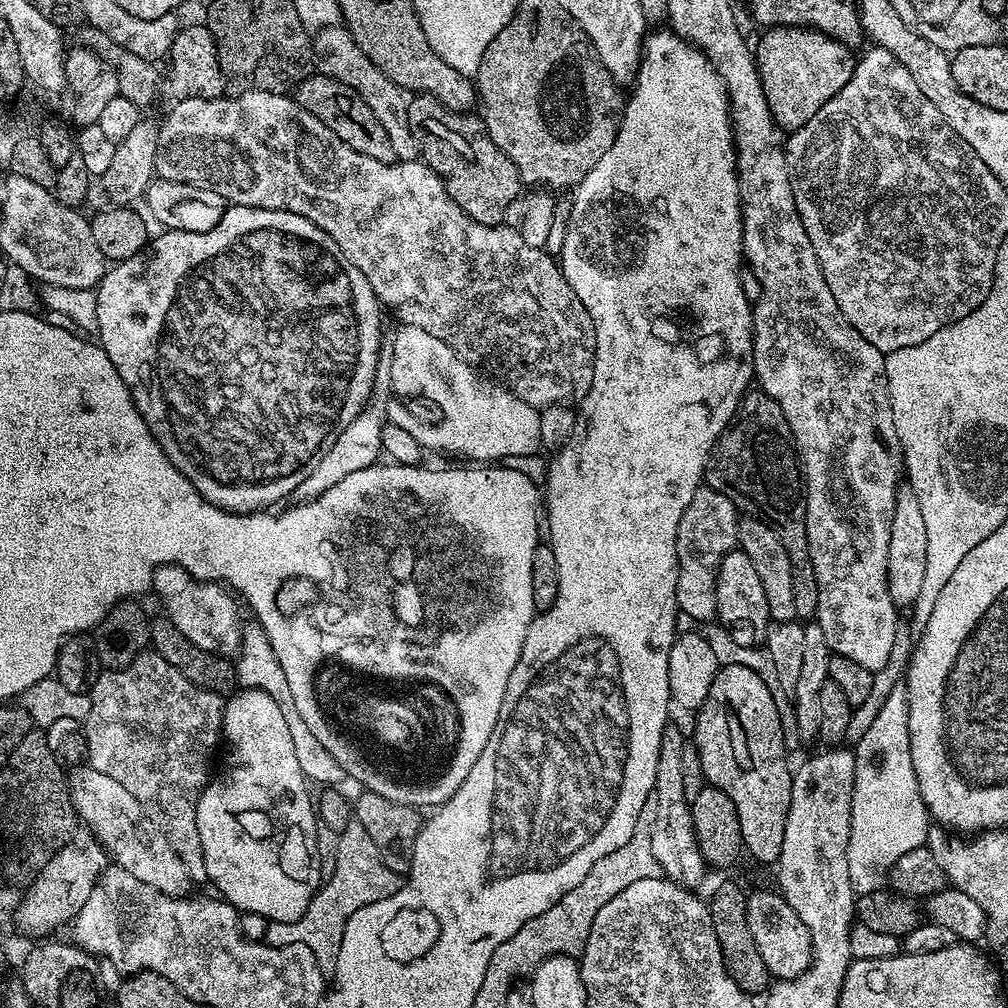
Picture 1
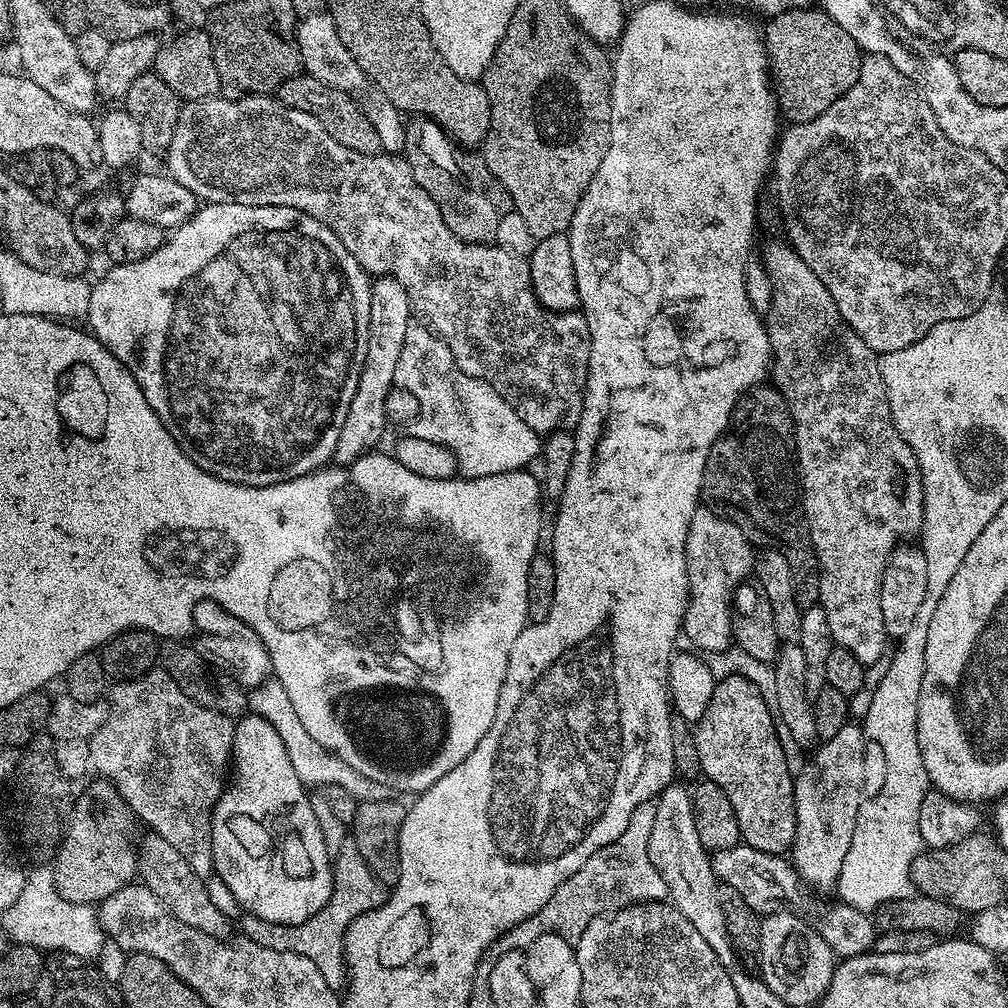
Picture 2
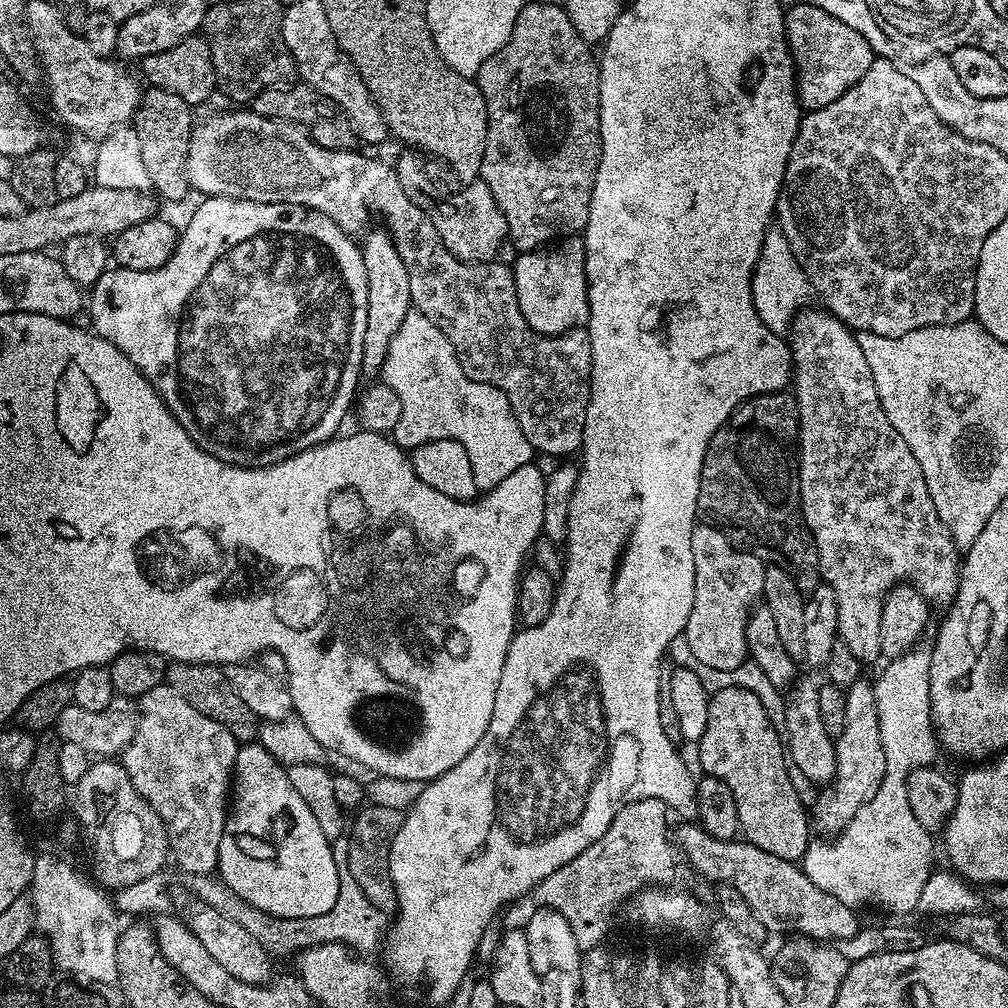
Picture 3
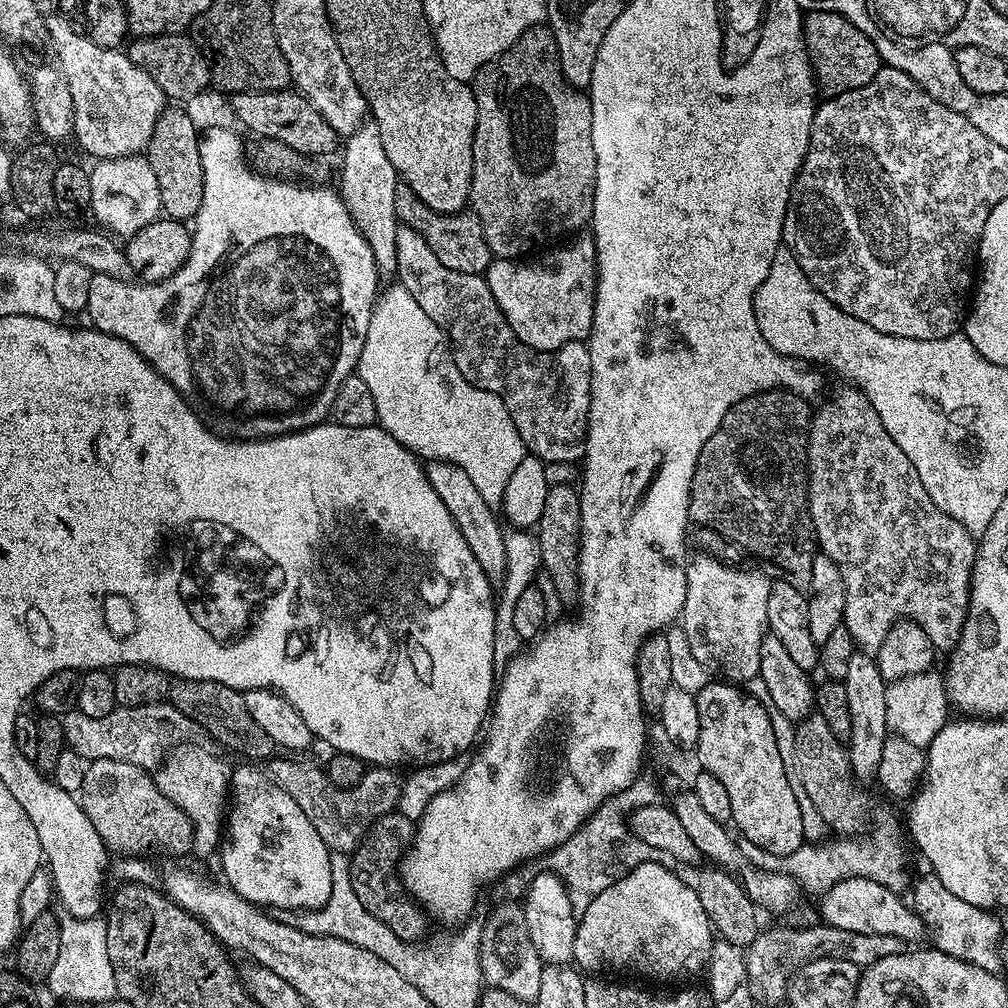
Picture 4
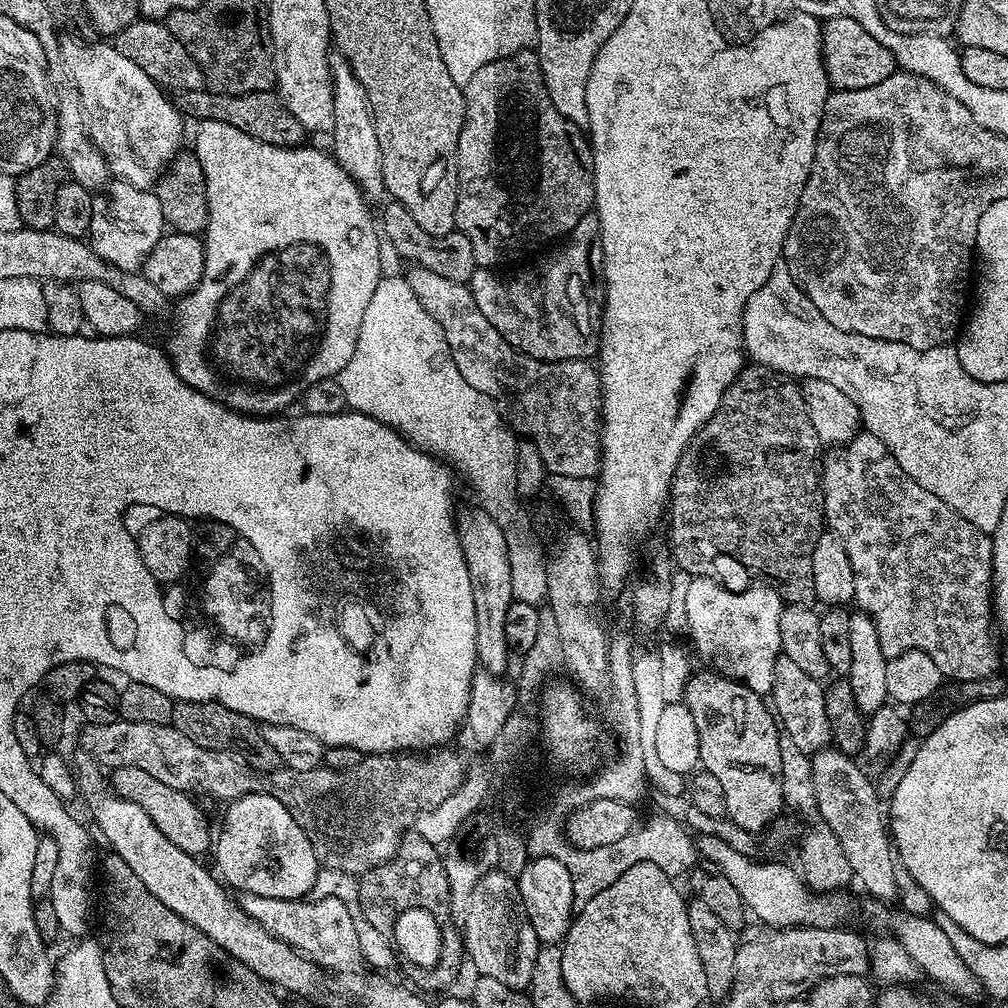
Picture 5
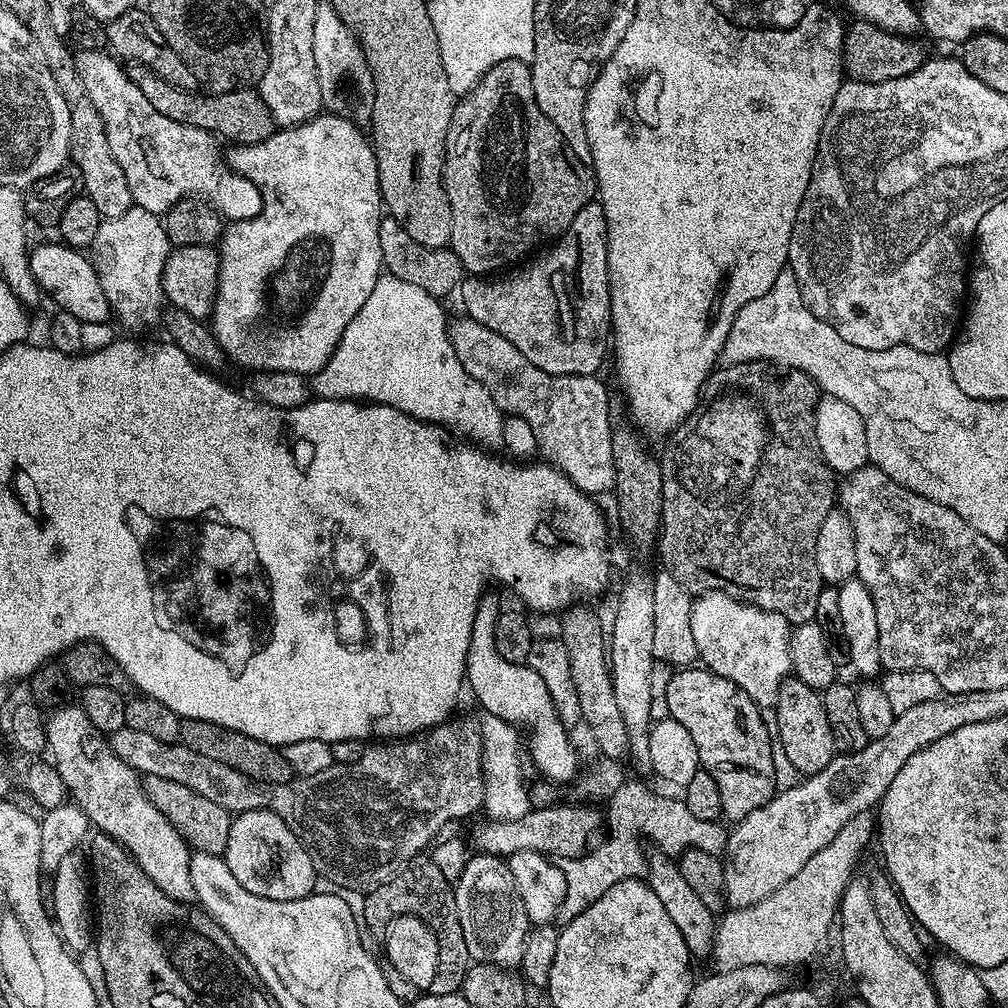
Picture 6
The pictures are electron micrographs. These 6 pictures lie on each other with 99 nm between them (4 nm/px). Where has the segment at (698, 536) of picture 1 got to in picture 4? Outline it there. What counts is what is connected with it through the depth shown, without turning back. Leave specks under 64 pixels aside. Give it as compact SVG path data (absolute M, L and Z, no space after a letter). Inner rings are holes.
M693 555L686 567L686 602L682 613L683 637L688 640L695 658L709 673L718 675L728 682L747 682L760 675L762 662L762 638L766 634L766 602L770 599L773 581L767 580L760 572L752 568L736 568L735 563L715 560L712 556Z

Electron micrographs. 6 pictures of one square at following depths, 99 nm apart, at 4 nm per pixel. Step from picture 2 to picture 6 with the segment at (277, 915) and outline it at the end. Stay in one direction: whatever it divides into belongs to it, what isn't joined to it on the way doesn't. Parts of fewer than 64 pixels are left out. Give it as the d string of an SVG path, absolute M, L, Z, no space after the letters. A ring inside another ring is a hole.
M268 808L233 815L223 857L234 878L238 878L250 894L258 894L262 898L297 900L311 896L317 887L316 867L304 849L304 843L294 834L294 830L290 830L290 826L286 826L286 822L282 822L282 818L278 818L278 814Z

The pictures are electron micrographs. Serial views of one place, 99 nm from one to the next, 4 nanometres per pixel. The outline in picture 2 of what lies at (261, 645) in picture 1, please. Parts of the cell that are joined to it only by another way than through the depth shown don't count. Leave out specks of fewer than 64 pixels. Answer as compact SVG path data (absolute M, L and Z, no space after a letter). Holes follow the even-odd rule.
M265 682L248 692L248 707L251 715L266 718L270 726L278 732L278 738L282 740L282 746L286 748L286 754L293 764L295 774L308 788L325 788L330 785L342 786L357 800L357 803L366 801L384 801L393 797L393 791L382 782L371 781L364 774L360 774L354 767L349 766L342 759L333 754L326 746L314 742L306 726L302 726L302 718L294 714L294 702L286 694L284 687L279 682Z

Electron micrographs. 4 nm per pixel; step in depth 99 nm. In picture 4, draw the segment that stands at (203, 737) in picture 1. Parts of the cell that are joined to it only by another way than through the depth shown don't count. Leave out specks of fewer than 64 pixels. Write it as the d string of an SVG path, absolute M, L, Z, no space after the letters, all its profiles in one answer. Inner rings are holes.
M185 742L155 769L154 779L158 790L190 818L194 826L192 852L200 856L217 855L226 832L226 805L230 800L230 764L220 756L215 756L208 748L200 744Z

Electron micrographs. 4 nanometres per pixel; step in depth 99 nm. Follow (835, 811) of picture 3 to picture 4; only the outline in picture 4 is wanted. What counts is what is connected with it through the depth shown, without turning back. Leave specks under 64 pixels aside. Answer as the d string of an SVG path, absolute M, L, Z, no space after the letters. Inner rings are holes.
M856 650L850 658L850 666L842 683L846 686L846 699L850 702L850 738L846 742L848 761L857 781L865 782L876 776L890 735L886 722L886 690L889 681L882 678L875 656L867 656Z

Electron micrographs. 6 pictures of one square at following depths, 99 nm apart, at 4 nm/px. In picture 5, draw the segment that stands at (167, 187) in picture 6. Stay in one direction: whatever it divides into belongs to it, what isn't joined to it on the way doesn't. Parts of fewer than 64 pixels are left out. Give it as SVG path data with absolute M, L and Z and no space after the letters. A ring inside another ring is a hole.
M61 39L60 53L68 71L68 77L74 82L82 98L84 125L88 127L94 146L106 158L108 171L117 181L151 189L159 181L167 165L172 163L177 152L181 151L184 140L185 117L173 101L154 83L146 70L141 70L130 58L125 58L112 42L93 42L79 44L77 40Z

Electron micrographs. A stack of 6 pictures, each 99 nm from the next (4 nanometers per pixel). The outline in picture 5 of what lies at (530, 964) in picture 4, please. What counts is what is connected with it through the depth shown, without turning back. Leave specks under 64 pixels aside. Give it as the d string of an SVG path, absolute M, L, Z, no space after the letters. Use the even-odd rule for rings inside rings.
M499 870L484 874L474 887L470 914L462 925L462 939L467 959L479 975L521 990L531 985L534 958L538 958L542 945L534 934L534 926L530 926L517 877Z

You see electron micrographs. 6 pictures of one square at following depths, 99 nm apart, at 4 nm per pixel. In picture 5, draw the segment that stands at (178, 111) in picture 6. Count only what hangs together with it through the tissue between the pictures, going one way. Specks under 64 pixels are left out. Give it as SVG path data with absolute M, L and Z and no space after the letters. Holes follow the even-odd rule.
M199 88L193 92L179 93L175 97L174 104L185 117L193 116L193 121L226 122L226 126L238 126L238 130L250 134L250 138L258 138L267 144L295 148L305 143L306 130L302 126L302 122L298 122L298 118L294 118L294 114L290 114L290 110L286 110L279 95L272 92L251 92L241 96L231 96Z

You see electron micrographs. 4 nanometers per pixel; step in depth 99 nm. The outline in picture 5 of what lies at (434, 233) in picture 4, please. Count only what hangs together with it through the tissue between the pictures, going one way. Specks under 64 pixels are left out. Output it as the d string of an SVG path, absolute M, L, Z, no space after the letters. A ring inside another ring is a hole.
M389 199L384 208L384 217L379 217L378 224L382 229L385 241L392 243L392 248L404 260L412 260L419 267L434 270L434 274L440 274L442 278L450 278L454 282L463 284L472 277L472 271L478 266L474 258L474 250L470 246L470 238L463 236L460 231L453 230L445 236L431 236L414 222L414 216L406 206L402 206L396 200Z

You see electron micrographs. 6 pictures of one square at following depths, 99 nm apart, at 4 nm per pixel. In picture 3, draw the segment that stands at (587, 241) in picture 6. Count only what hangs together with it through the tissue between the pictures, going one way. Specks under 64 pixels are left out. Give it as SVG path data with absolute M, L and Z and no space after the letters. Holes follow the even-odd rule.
M579 235L566 236L547 246L520 252L510 267L518 306L526 322L538 334L557 336L588 323L588 283L586 282L586 250Z

